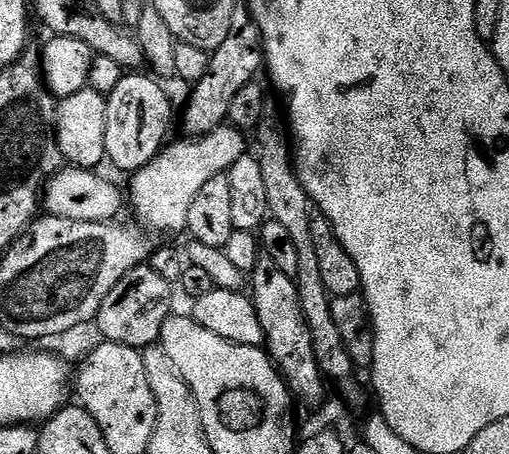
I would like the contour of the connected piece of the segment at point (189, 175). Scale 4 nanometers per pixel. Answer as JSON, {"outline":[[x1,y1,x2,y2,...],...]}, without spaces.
{"outline":[[224,124,216,131,210,132,208,136,185,139,178,143,171,142,165,146,161,153,153,158,148,164,133,174,130,181,130,193,128,189,128,205,134,208,134,213,138,216,138,221,146,229,155,229,162,233,167,229,170,233,183,232,188,223,188,210,192,207,192,199,200,195,200,187,208,183,208,179,216,179,229,172,232,164,247,154,245,134,235,127]]}

